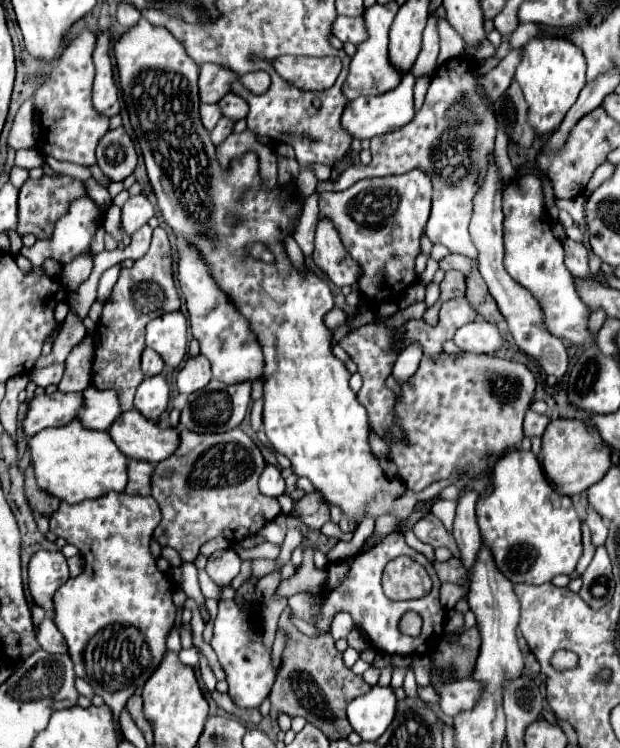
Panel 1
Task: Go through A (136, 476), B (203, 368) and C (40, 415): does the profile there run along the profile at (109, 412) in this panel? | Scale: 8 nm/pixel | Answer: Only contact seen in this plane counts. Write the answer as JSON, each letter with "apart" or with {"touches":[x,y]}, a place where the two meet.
{"A":"apart","B":"apart","C":{"touches":[81,405]}}

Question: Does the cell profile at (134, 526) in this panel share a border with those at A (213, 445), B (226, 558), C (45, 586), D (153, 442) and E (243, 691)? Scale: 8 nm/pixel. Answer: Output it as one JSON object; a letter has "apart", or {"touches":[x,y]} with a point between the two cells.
{"A":{"touches":[160,514]},"B":"apart","C":{"touches":[55,593]},"D":"apart","E":"apart"}

